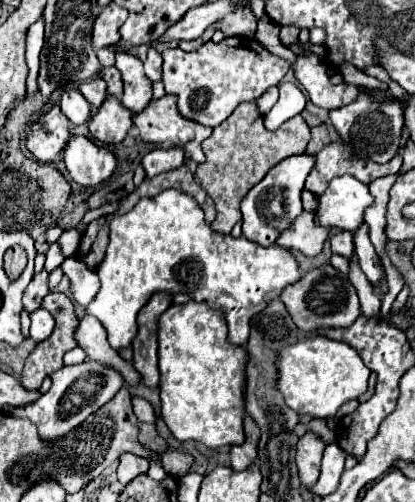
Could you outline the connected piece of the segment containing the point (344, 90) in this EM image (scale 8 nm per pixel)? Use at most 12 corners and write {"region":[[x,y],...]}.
{"region":[[298,56],[298,82],[310,100],[326,110],[368,94],[374,102],[394,102],[390,90],[332,84],[324,56]]}

